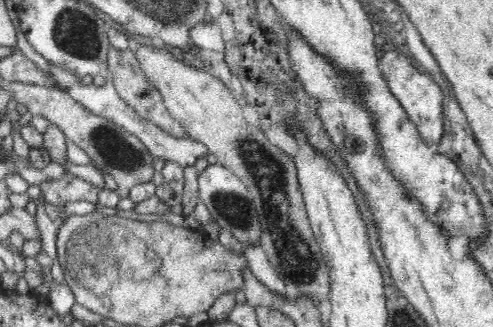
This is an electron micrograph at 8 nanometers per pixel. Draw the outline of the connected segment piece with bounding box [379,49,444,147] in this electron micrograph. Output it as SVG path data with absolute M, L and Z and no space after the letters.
M402 50L386 51L379 59L379 68L385 75L386 83L391 88L392 95L400 101L408 117L419 128L420 137L435 147L442 138L443 119L442 101L444 94L432 77L421 68L415 68Z

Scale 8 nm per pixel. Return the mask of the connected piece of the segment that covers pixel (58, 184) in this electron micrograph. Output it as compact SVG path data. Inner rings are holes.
M65 171L59 180L48 179L46 182L42 182L40 188L45 200L59 208L80 199L96 203L98 202L98 192L102 190L68 171Z

